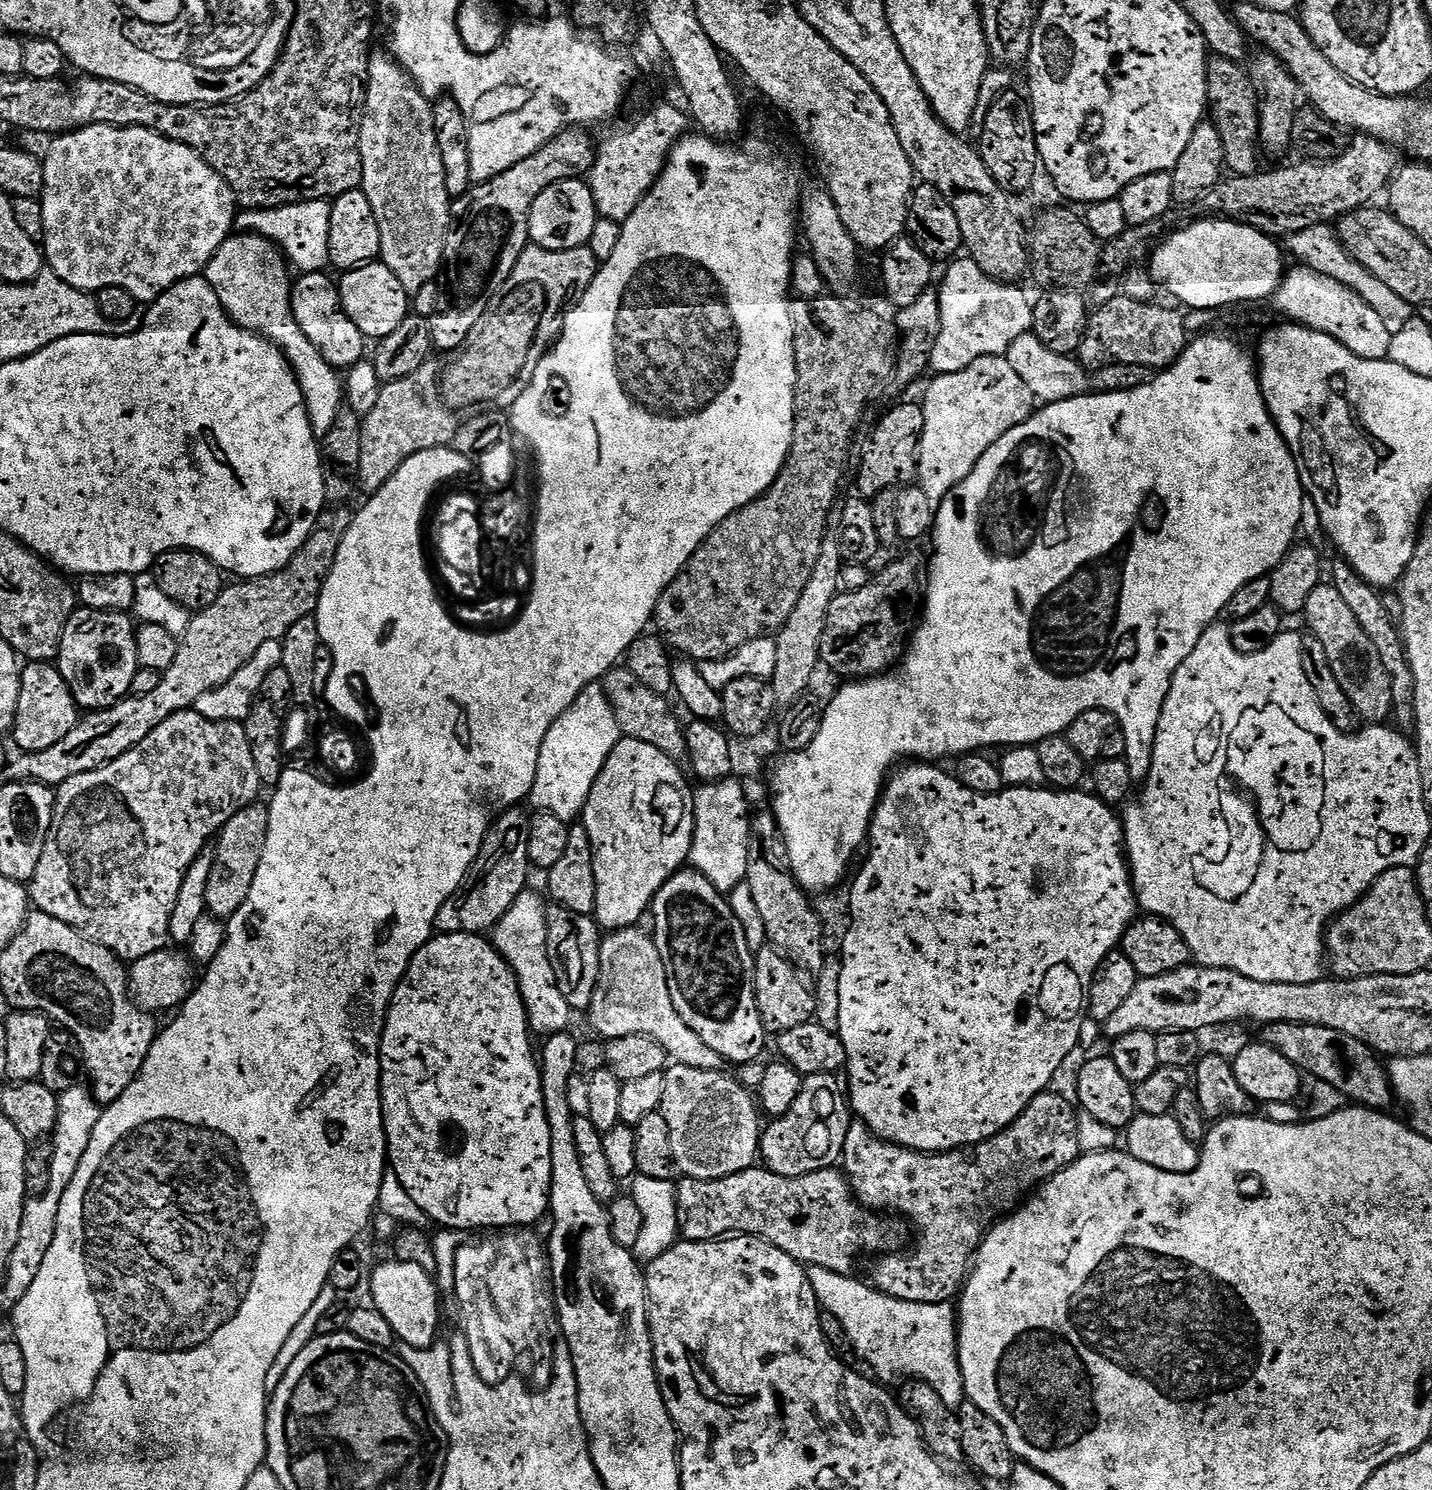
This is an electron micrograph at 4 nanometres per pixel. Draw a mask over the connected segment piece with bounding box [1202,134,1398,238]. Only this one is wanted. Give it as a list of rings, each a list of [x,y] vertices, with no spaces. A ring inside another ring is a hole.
[[[1356,134],[1351,137],[1350,143],[1341,151],[1340,155],[1333,160],[1322,160],[1319,162],[1304,162],[1308,164],[1292,164],[1289,168],[1276,168],[1273,172],[1257,171],[1251,176],[1229,175],[1221,179],[1220,183],[1204,196],[1203,207],[1209,208],[1211,215],[1225,220],[1236,220],[1251,228],[1257,228],[1273,238],[1287,238],[1295,232],[1306,230],[1307,227],[1316,227],[1319,224],[1331,225],[1339,221],[1341,216],[1347,212],[1355,212],[1363,208],[1376,195],[1387,189],[1394,173],[1397,171],[1397,153],[1392,145],[1384,143],[1383,140],[1373,136]]]

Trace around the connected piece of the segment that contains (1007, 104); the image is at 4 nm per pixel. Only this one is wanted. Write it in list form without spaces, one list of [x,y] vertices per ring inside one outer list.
[[[1009,90],[1007,92],[1002,93],[997,98],[994,104],[990,106],[989,113],[986,116],[985,126],[983,126],[982,128],[982,134],[978,141],[978,151],[980,153],[980,157],[982,158],[982,162],[986,162],[986,170],[990,170],[990,174],[994,178],[994,182],[998,182],[998,186],[1001,188],[1001,190],[1009,194],[1015,194],[1015,192],[1026,191],[1027,188],[1035,182],[1036,168],[1038,172],[1038,165],[1040,164],[1040,155],[1038,154],[1038,150],[1036,149],[1036,131],[1034,130],[1034,126],[1032,125],[1032,110],[1031,107],[1029,107],[1029,105],[1026,103],[1025,97],[1021,95],[1021,93],[1020,96],[1018,93],[1016,93],[1016,90]]]

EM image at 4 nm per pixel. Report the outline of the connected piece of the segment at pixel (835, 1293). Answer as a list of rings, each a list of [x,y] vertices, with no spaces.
[[[817,1264],[807,1269],[808,1281],[814,1290],[816,1300],[823,1311],[834,1314],[838,1322],[842,1322],[842,1330],[846,1330],[848,1341],[852,1344],[852,1352],[860,1355],[881,1381],[889,1382],[895,1376],[924,1380],[942,1397],[942,1402],[953,1410],[965,1403],[964,1379],[960,1369],[958,1351],[958,1312],[951,1303],[923,1304],[922,1302],[902,1302],[898,1298],[890,1298],[885,1292],[879,1292],[871,1283],[863,1284],[855,1280],[855,1275],[826,1270]]]

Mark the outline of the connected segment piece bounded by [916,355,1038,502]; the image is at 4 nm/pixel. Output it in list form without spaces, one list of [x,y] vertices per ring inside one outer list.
[[[1007,355],[980,357],[964,370],[957,373],[937,375],[936,381],[924,392],[922,407],[924,409],[924,425],[922,426],[922,438],[920,439],[920,453],[916,456],[916,474],[918,486],[930,497],[933,502],[944,499],[944,495],[954,490],[974,470],[978,458],[1002,438],[1014,426],[1026,422],[1037,411],[1038,401],[1036,395],[1018,378],[1014,366],[1010,366]]]

